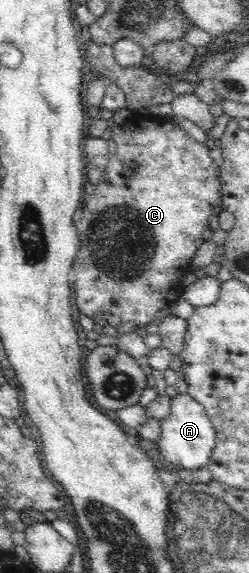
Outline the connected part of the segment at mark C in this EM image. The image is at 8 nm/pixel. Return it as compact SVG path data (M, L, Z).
M134 114L125 125L113 127L112 138L107 140L107 143L109 146L109 159L103 177L95 184L93 194L84 196L79 216L73 220L77 239L79 239L79 247L72 265L73 289L77 296L75 297L75 306L77 306L80 314L87 316L93 323L99 324L103 328L111 326L117 330L120 325L133 324L133 326L145 330L147 325L155 321L157 315L162 311L139 311L139 307L141 307L139 295L143 295L143 297L147 295L149 305L157 307L151 301L151 297L155 295L155 289L161 289L163 283L167 283L171 279L175 279L179 284L182 275L189 273L191 259L193 259L193 255L196 254L199 246L204 242L202 233L208 227L209 217L224 210L222 193L220 192L219 172L216 172L215 165L209 158L209 149L204 144L198 144L189 138L189 134L180 128L179 124L174 124L161 117L143 117Z

